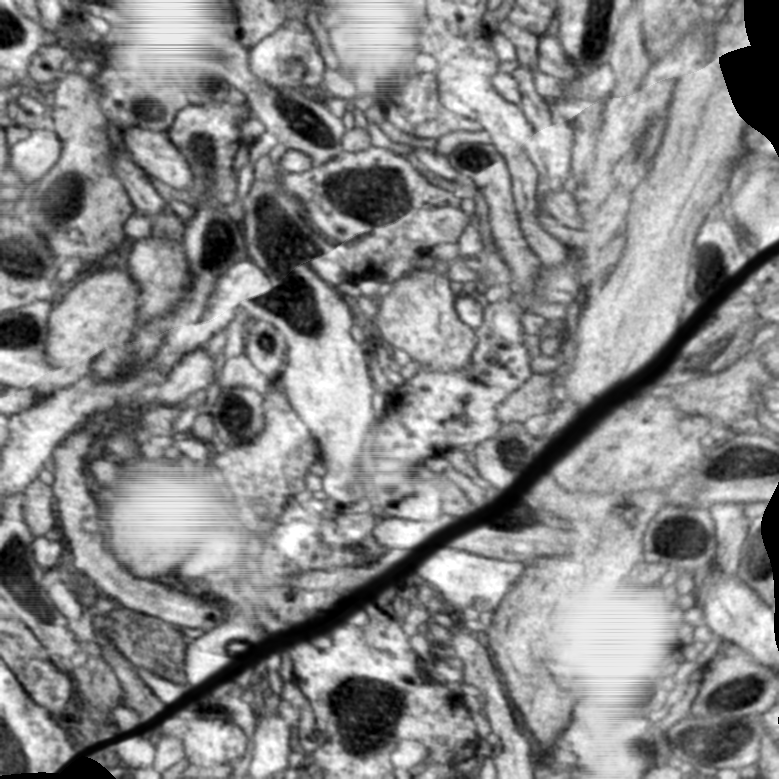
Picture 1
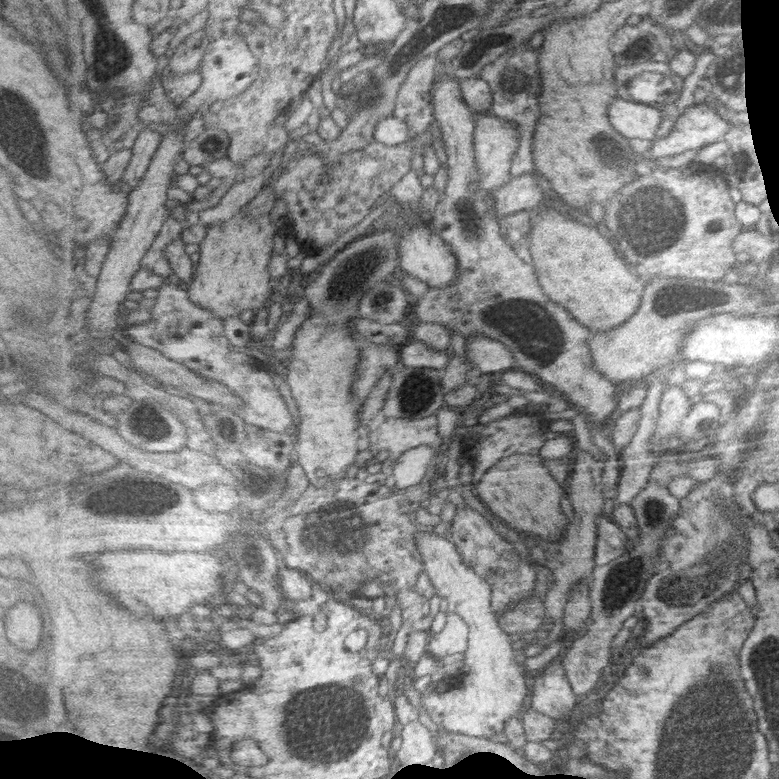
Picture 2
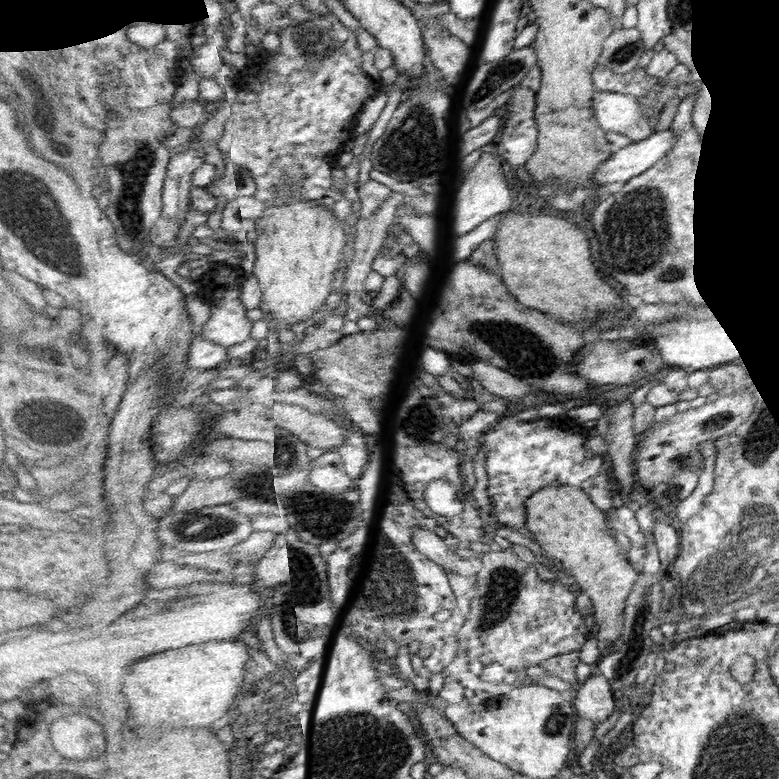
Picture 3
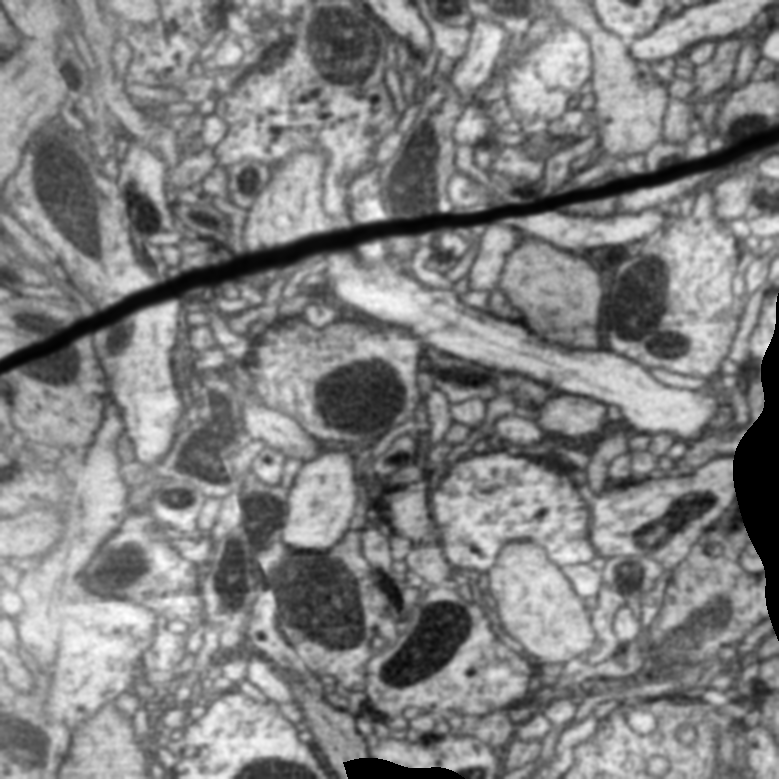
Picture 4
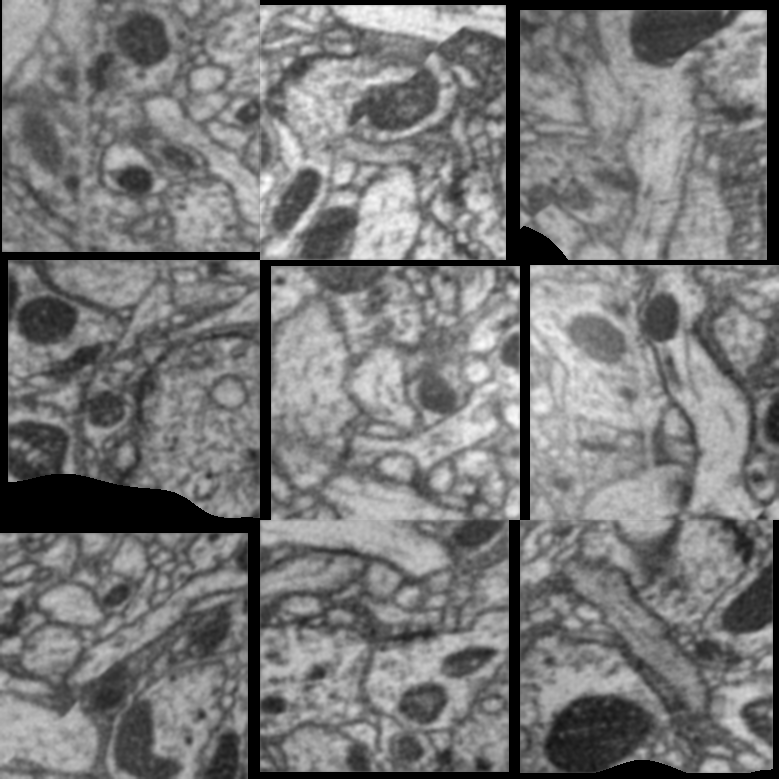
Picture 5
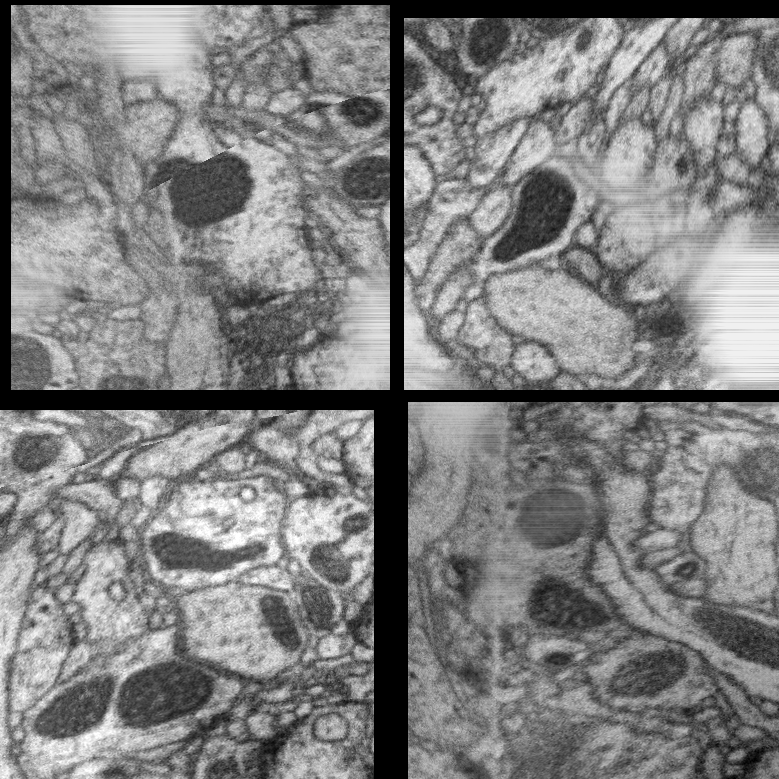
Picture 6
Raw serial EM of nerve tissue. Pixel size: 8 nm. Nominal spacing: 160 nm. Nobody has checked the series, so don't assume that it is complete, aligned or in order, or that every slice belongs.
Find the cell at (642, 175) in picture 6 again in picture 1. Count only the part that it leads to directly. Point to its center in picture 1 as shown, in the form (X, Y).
(30, 158)

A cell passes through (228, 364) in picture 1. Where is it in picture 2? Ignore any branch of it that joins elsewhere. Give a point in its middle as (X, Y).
(414, 356)

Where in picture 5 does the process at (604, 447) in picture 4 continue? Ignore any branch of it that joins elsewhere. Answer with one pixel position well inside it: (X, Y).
(382, 580)

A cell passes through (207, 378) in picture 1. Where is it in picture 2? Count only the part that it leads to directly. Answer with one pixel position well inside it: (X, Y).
(489, 355)

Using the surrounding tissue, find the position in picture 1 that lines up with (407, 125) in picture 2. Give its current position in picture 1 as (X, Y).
(265, 155)

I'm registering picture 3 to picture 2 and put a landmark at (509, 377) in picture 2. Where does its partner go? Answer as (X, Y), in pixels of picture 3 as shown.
(516, 395)

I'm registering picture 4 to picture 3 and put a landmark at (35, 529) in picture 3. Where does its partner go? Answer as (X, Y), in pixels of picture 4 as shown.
(22, 463)

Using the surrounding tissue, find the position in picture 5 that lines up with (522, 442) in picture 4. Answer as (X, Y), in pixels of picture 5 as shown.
(295, 606)

